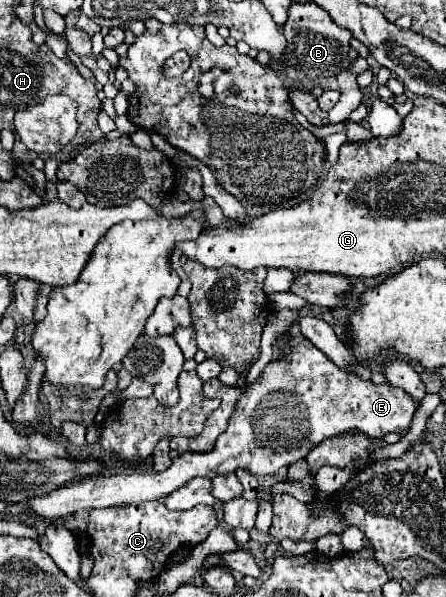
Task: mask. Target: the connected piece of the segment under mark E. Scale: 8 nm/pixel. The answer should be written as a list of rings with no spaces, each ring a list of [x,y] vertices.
[[[301,333],[291,335],[289,341],[291,353],[273,359],[263,369],[261,377],[241,395],[227,431],[217,439],[215,451],[183,453],[163,473],[123,473],[75,481],[45,497],[31,499],[27,505],[37,515],[57,519],[85,509],[145,503],[167,497],[193,477],[213,479],[215,475],[235,473],[237,469],[245,469],[257,477],[273,475],[281,467],[289,467],[291,463],[305,459],[305,455],[323,439],[351,429],[359,429],[371,437],[407,433],[417,403],[405,391],[387,383],[375,385],[373,381],[363,381],[361,377],[343,371]]]

